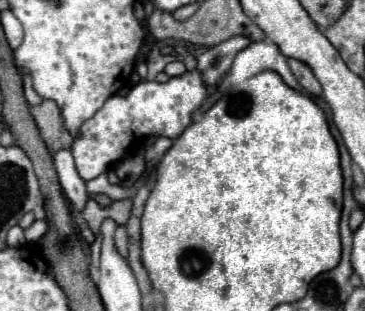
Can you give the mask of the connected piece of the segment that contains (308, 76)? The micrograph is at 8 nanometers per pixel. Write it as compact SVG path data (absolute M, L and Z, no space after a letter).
M288 59L288 65L292 69L292 73L296 75L298 83L312 95L322 95L322 87L318 83L318 79L314 77L312 69L304 63L304 61L298 61L298 59Z

